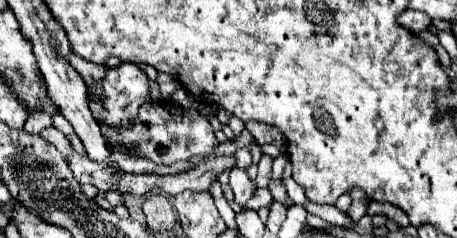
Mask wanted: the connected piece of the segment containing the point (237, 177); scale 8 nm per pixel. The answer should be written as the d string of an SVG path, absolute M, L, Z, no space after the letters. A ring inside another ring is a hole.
M234 167L234 169L230 171L230 187L232 187L232 191L234 191L234 199L236 199L238 205L244 205L244 203L252 197L252 193L254 193L252 183L250 183L246 171L242 171L242 169L238 169L238 167Z

